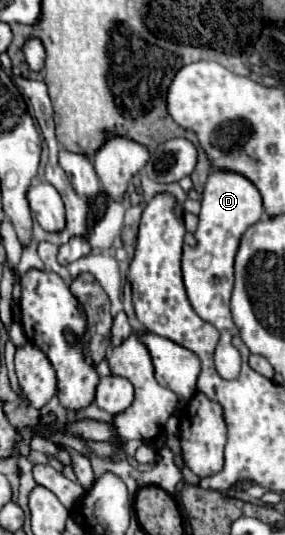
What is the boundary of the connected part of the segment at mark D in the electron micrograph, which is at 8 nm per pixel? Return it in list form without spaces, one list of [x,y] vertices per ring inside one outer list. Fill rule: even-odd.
[[[211,172],[203,196],[201,196],[201,212],[199,212],[199,226],[195,230],[195,246],[183,246],[183,284],[189,296],[193,310],[209,324],[213,324],[221,340],[215,349],[214,364],[221,378],[237,378],[241,370],[240,353],[231,344],[233,334],[237,328],[231,318],[229,298],[233,292],[233,260],[239,248],[239,240],[249,226],[263,218],[263,204],[261,194],[249,180],[237,176],[235,172]]]

